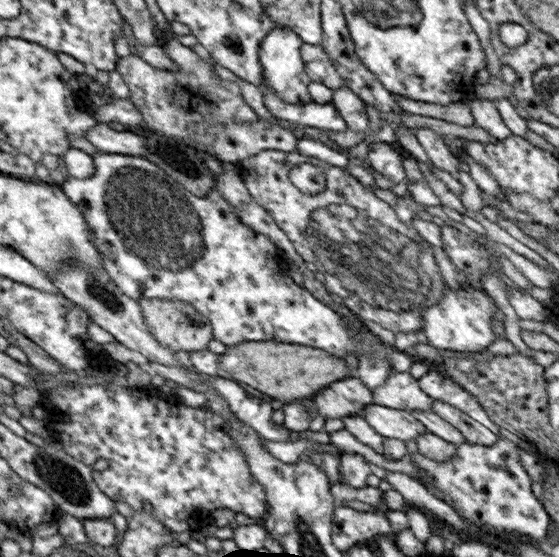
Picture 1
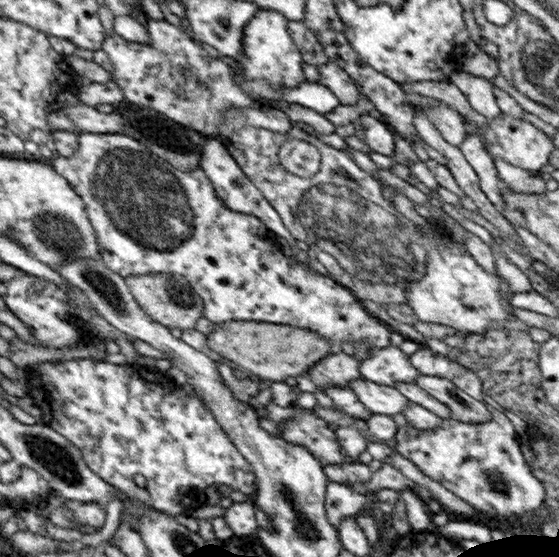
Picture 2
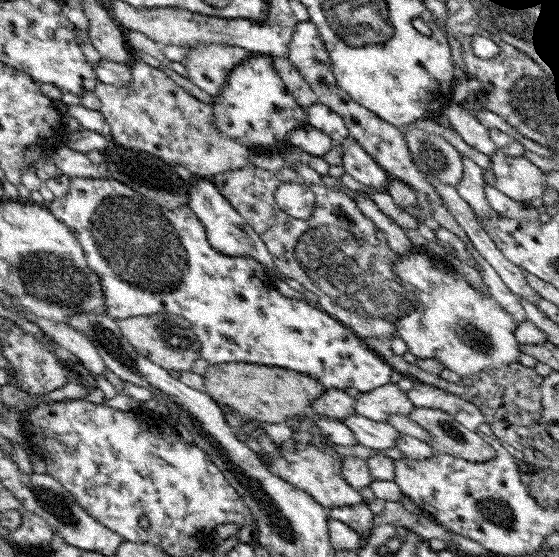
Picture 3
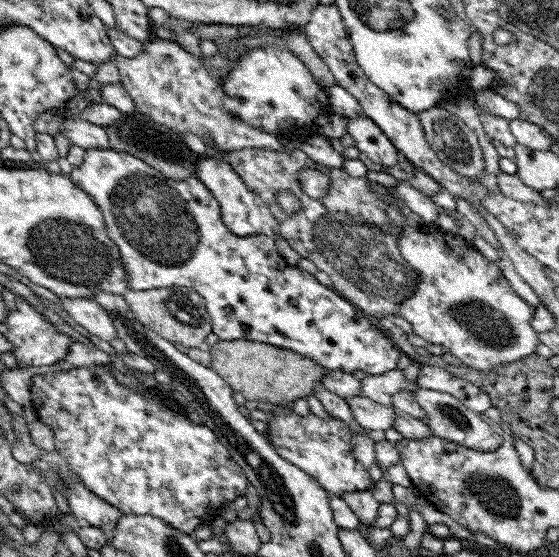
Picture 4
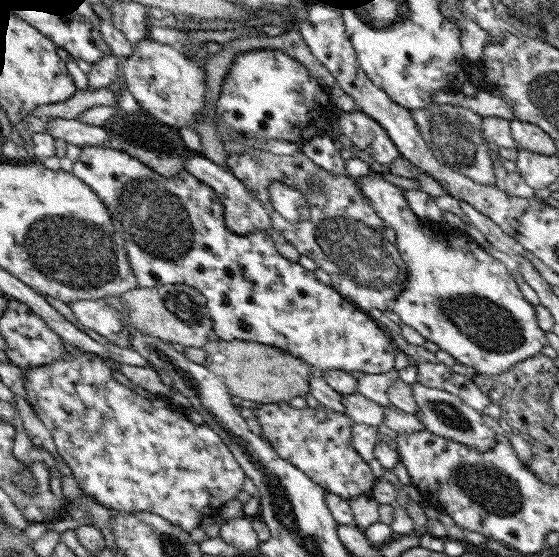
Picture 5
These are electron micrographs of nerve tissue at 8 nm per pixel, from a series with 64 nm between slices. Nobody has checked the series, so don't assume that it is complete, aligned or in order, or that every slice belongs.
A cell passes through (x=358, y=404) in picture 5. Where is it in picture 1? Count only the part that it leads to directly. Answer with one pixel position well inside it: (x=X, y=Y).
(x=398, y=425)

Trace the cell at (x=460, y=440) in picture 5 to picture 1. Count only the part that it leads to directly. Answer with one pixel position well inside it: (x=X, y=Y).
(x=476, y=433)

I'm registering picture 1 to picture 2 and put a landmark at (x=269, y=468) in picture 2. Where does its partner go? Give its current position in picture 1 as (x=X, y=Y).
(x=276, y=489)

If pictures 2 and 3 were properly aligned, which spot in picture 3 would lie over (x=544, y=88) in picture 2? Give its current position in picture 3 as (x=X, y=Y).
(x=536, y=122)

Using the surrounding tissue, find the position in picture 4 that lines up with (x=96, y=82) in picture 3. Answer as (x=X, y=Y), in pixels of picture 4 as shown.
(x=117, y=56)

